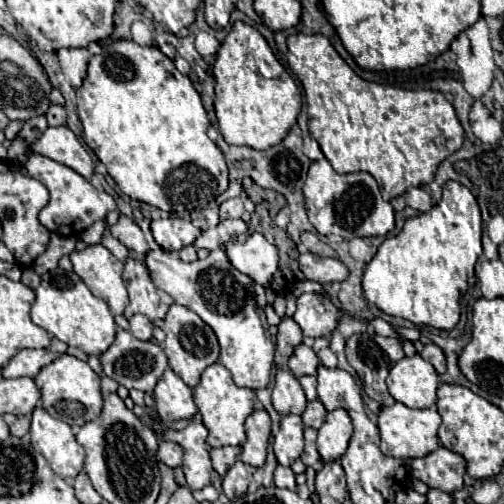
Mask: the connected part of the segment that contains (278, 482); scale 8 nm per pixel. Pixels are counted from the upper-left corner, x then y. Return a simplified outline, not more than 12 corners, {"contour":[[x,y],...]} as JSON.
{"contour":[[285,466],[275,468],[275,486],[295,490],[295,474]]}

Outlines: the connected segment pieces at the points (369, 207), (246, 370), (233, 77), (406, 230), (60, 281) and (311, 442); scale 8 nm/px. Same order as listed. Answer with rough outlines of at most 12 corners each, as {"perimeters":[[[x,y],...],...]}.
{"perimeters":[[[311,164],[303,194],[323,236],[385,236],[395,210],[369,172]],[[221,248],[145,254],[157,288],[213,328],[233,382],[267,388],[275,344]],[[249,24],[221,44],[215,114],[227,144],[267,150],[301,92]],[[443,186],[363,272],[369,304],[439,330],[483,254],[475,196]],[[75,272],[41,276],[31,318],[101,356],[115,340],[107,304]],[[305,428],[305,466],[319,462],[315,448],[317,430]]]}

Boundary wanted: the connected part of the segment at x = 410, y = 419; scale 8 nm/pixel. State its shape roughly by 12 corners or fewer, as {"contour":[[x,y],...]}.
{"contour":[[395,402],[377,420],[381,450],[421,458],[439,448],[437,410]]}

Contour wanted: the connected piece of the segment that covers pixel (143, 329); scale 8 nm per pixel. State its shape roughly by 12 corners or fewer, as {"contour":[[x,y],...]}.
{"contour":[[135,314],[129,318],[131,334],[137,340],[151,340],[153,322]]}

